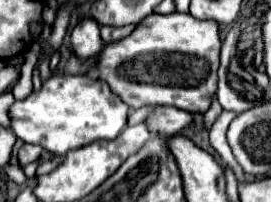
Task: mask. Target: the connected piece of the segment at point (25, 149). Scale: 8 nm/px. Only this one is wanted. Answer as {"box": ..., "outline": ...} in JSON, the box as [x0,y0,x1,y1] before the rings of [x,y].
{"box":[17,144,43,166],"outline":[[[23,144],[17,152],[17,160],[19,160],[19,166],[27,166],[29,162],[35,162],[37,156],[41,156],[43,148],[41,146],[33,146],[33,144]]]}

